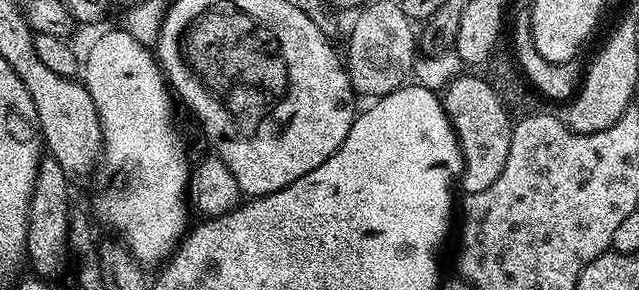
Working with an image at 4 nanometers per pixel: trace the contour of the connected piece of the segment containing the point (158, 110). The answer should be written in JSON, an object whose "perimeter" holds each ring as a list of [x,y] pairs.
{"perimeter":[[[118,27],[99,34],[89,54],[86,57],[84,54],[83,84],[91,99],[95,99],[95,111],[99,111],[103,131],[101,160],[95,173],[97,182],[93,185],[92,212],[99,213],[113,227],[118,233],[114,234],[142,266],[160,266],[173,256],[174,249],[191,225],[191,209],[187,204],[191,160],[185,150],[185,141],[173,122],[175,97],[169,82],[157,64],[154,50],[132,37],[124,27]]]}

